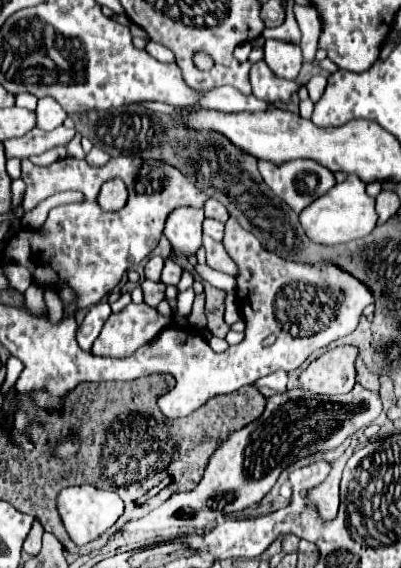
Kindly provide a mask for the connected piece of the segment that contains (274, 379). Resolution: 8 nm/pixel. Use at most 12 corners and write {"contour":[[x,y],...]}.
{"contour":[[283,370],[258,379],[254,386],[277,393],[287,390],[288,373]]}

